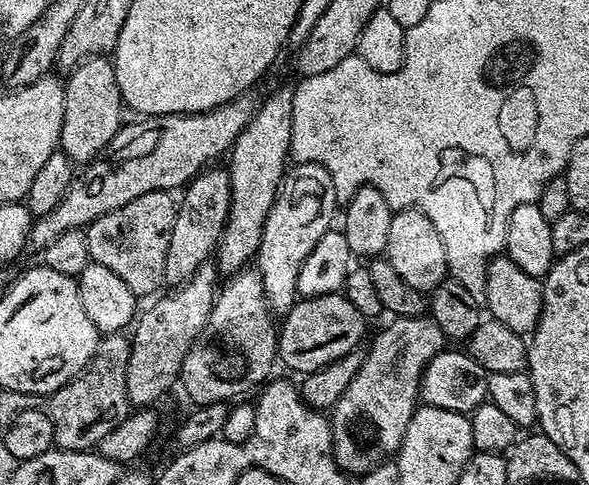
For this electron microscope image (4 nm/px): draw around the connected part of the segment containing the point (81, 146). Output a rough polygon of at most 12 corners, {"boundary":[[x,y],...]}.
{"boundary":[[106,56],[65,81],[59,149],[100,156],[121,128],[123,96]]}

